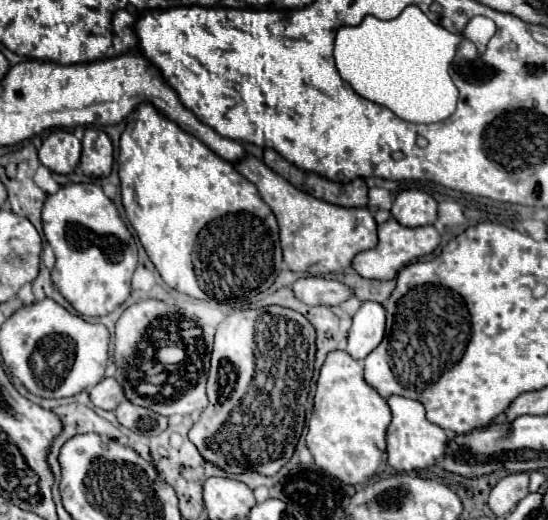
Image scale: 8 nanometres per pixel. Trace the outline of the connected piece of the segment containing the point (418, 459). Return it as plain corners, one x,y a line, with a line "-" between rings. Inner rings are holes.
389,397
387,399
391,407
391,425
387,429
387,463
397,471
413,471
413,469
425,469
435,465
439,457
445,455
447,449
447,435
439,425
433,425
425,417
425,407
419,401
405,399
405,397

